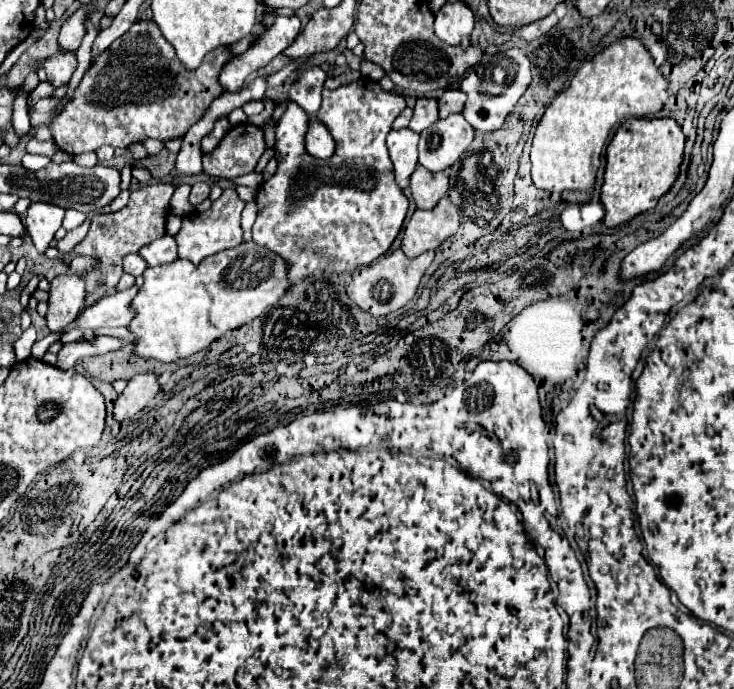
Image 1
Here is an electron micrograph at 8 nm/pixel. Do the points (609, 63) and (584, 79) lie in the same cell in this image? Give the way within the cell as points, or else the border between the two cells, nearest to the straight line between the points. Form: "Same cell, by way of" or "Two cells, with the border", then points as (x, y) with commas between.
Same cell, by way of (598, 74)

